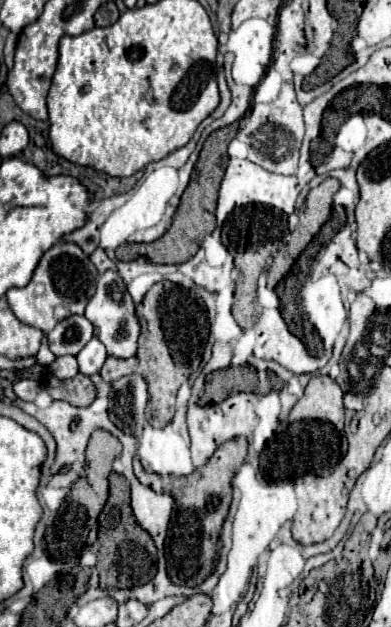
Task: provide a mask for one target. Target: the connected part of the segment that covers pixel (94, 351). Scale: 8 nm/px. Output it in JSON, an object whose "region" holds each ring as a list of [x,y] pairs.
{"region":[[[93,337],[77,355],[79,361],[79,371],[85,375],[93,375],[99,373],[103,361],[107,359],[105,353],[105,345],[101,345],[101,341],[97,341],[97,337]]]}

